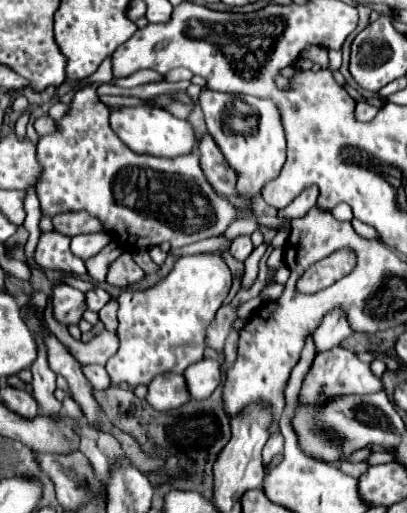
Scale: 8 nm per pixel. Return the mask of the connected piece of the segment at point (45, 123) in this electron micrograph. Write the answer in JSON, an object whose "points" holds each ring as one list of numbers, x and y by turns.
{"points":[[48,115,38,118,34,127,40,137,52,134,56,130,55,121]]}

